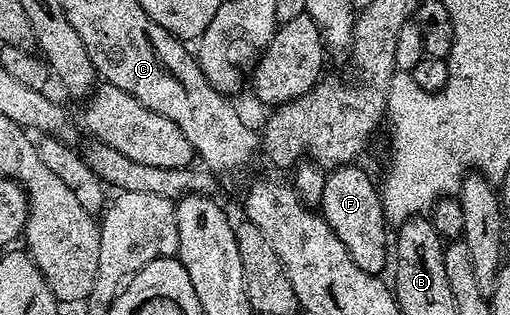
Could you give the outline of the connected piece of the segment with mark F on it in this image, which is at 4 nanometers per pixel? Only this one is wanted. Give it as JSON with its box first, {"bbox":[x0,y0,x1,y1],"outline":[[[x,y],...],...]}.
{"bbox":[318,164,390,274],"outline":[[[359,164],[341,165],[340,168],[331,170],[324,178],[324,190],[318,209],[322,214],[324,222],[342,239],[342,247],[350,251],[350,259],[362,271],[383,274],[384,268],[390,265],[390,226],[384,215],[384,202],[382,200],[381,190],[374,182],[368,178],[368,173],[364,169],[359,169]]]}

